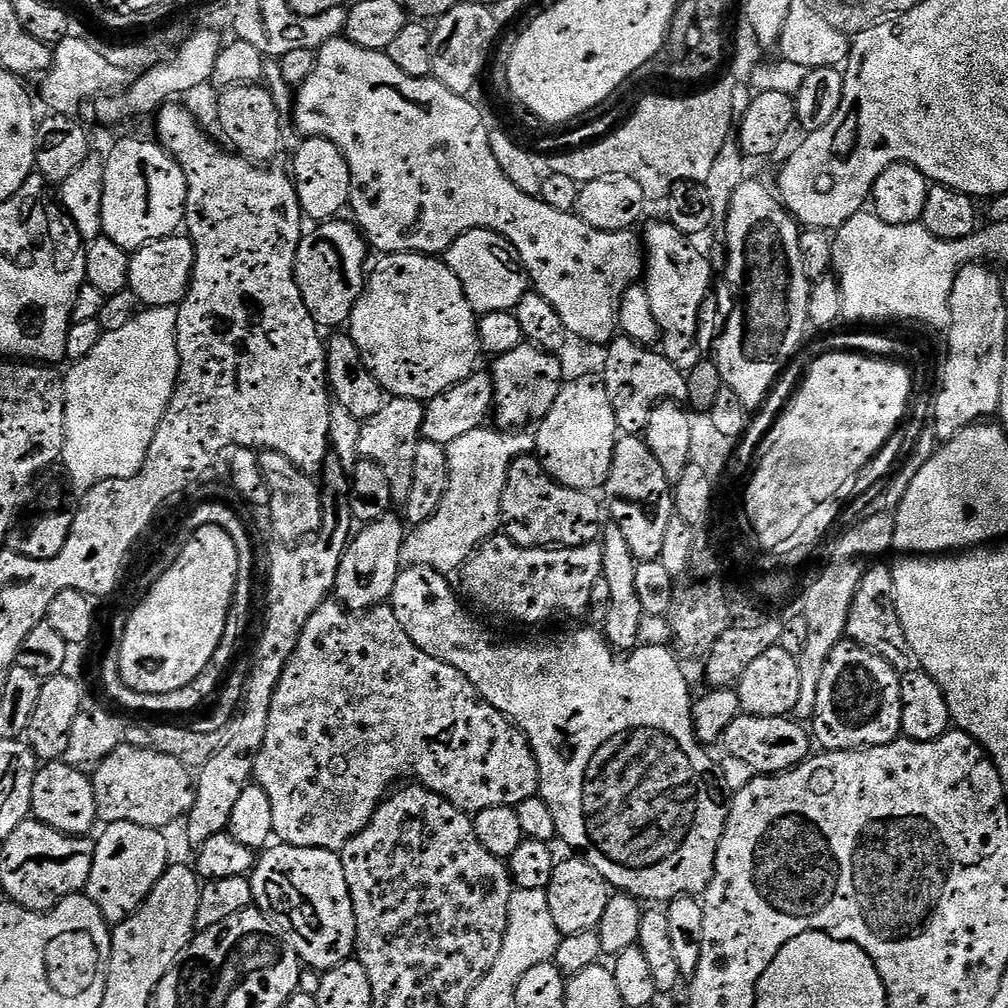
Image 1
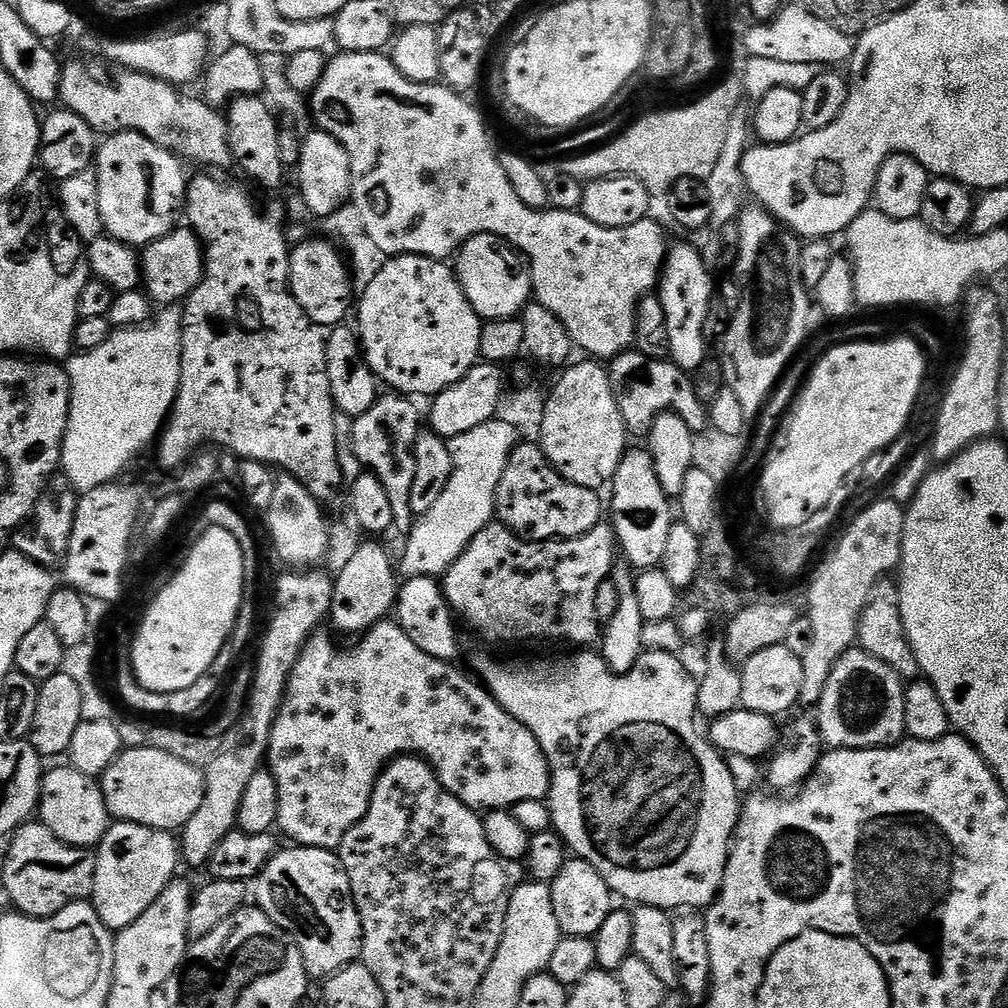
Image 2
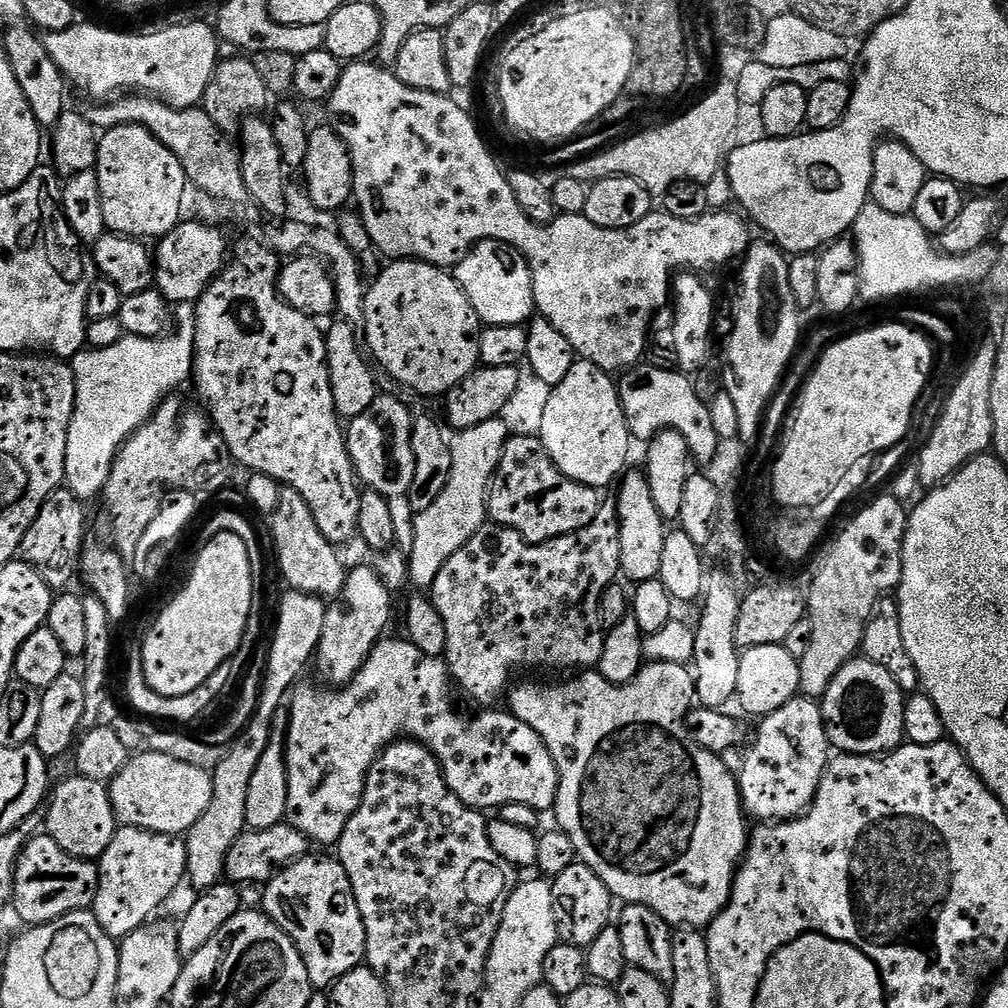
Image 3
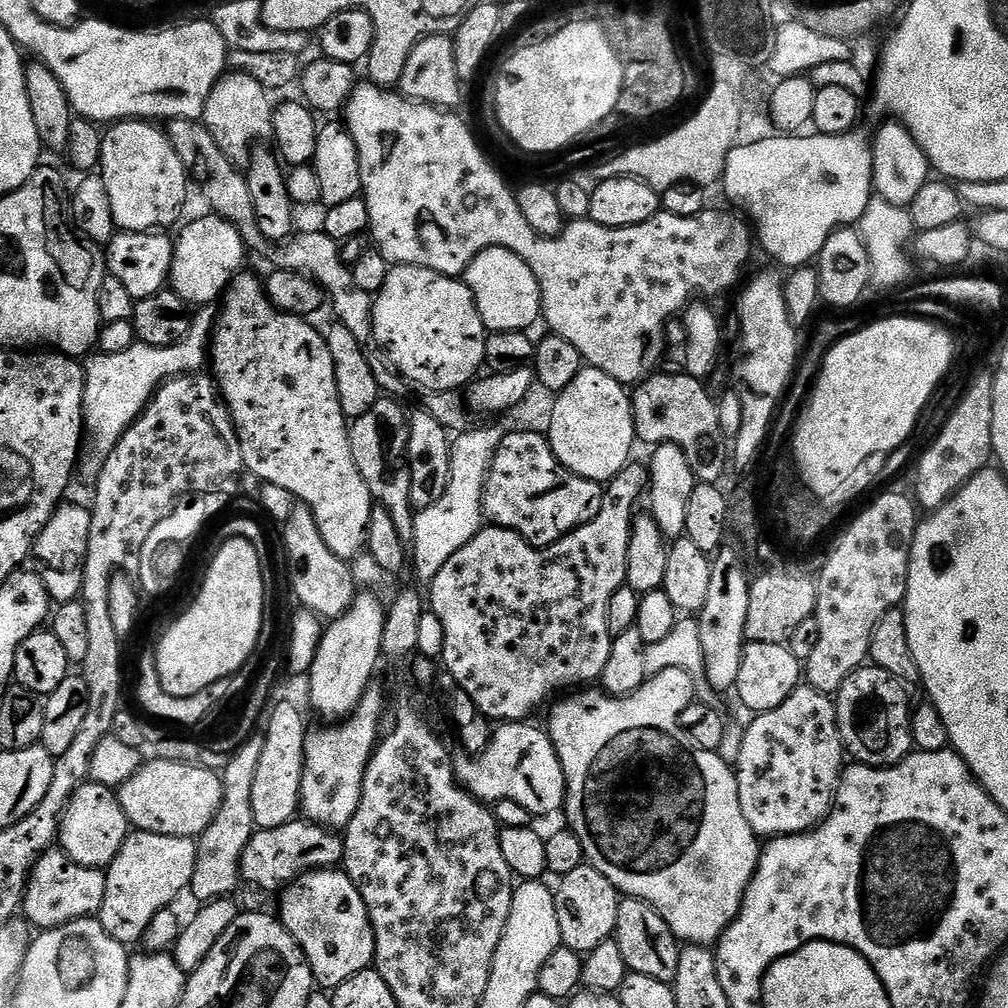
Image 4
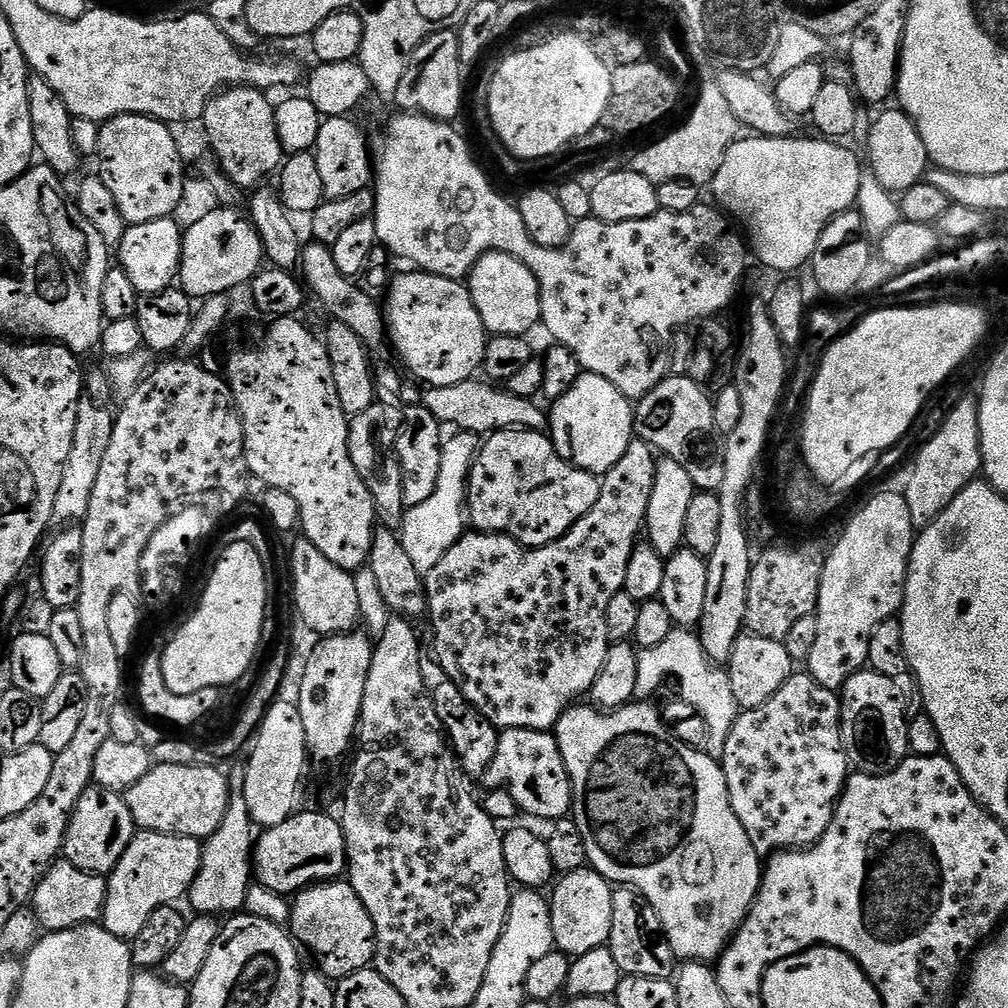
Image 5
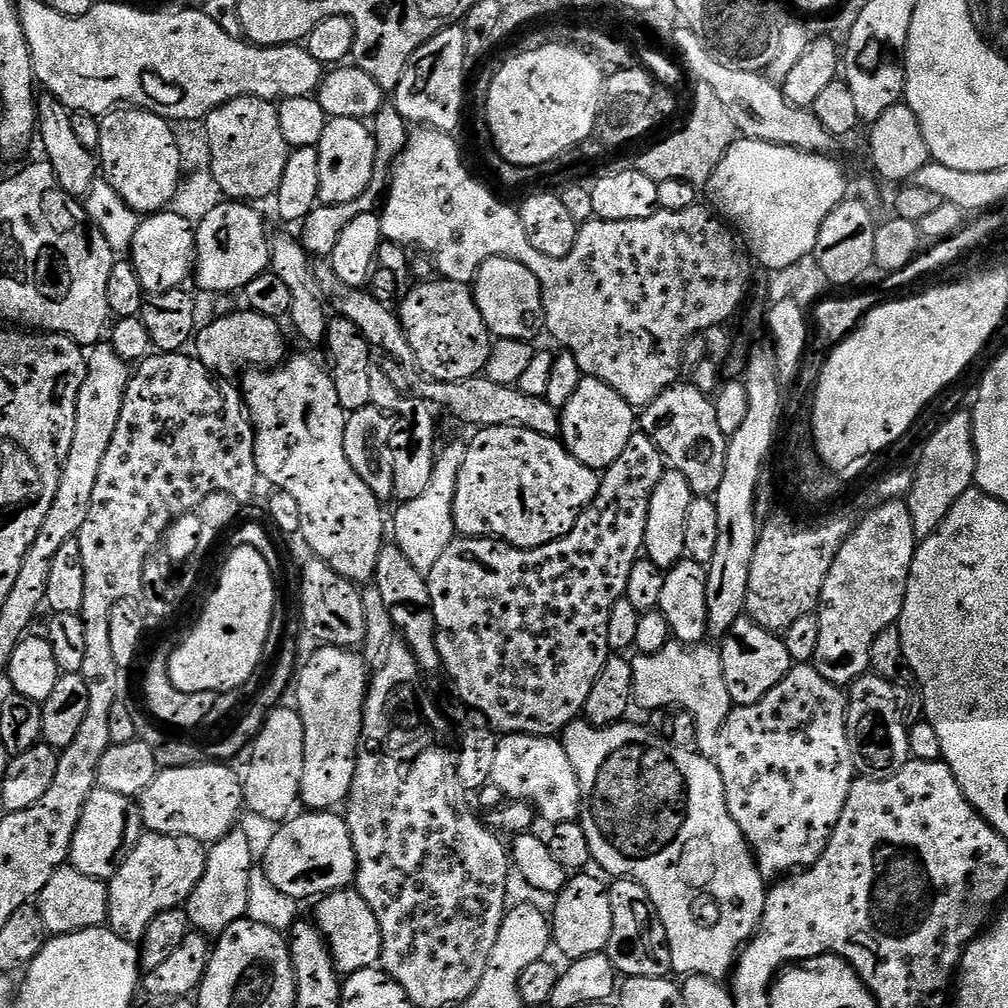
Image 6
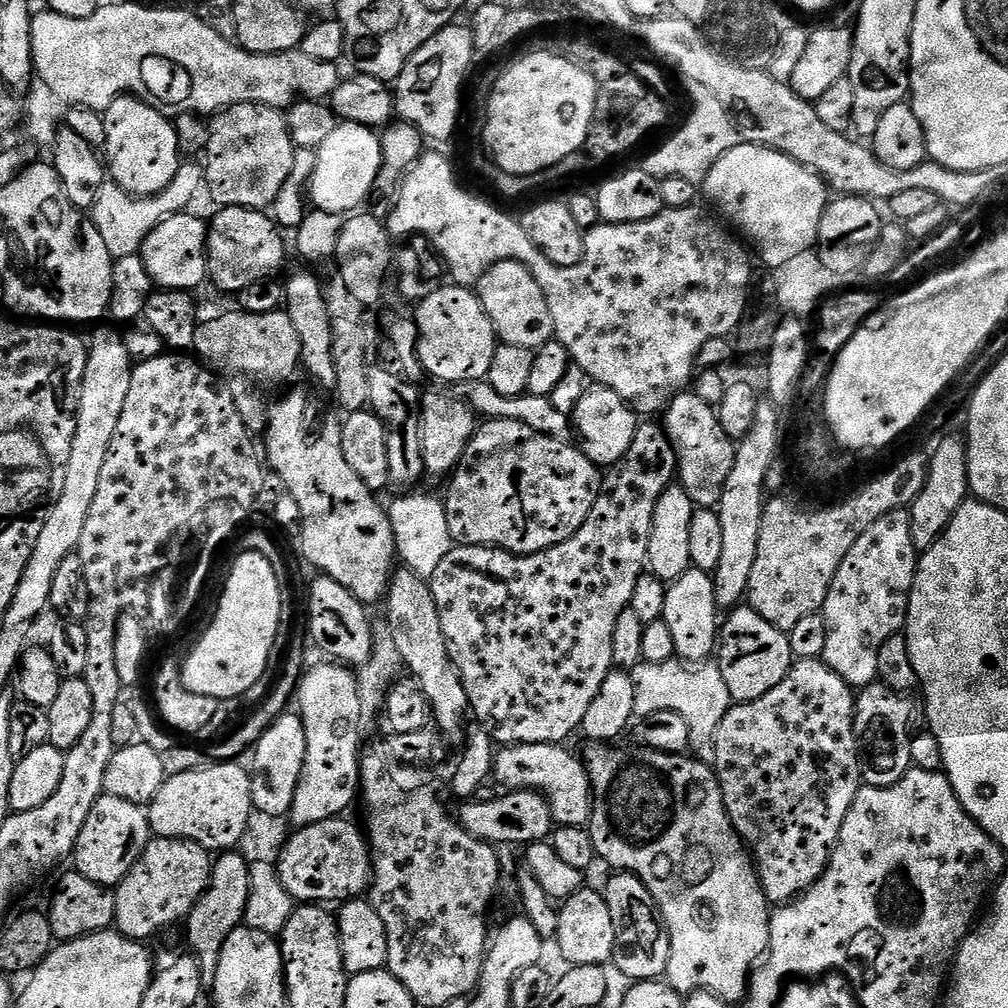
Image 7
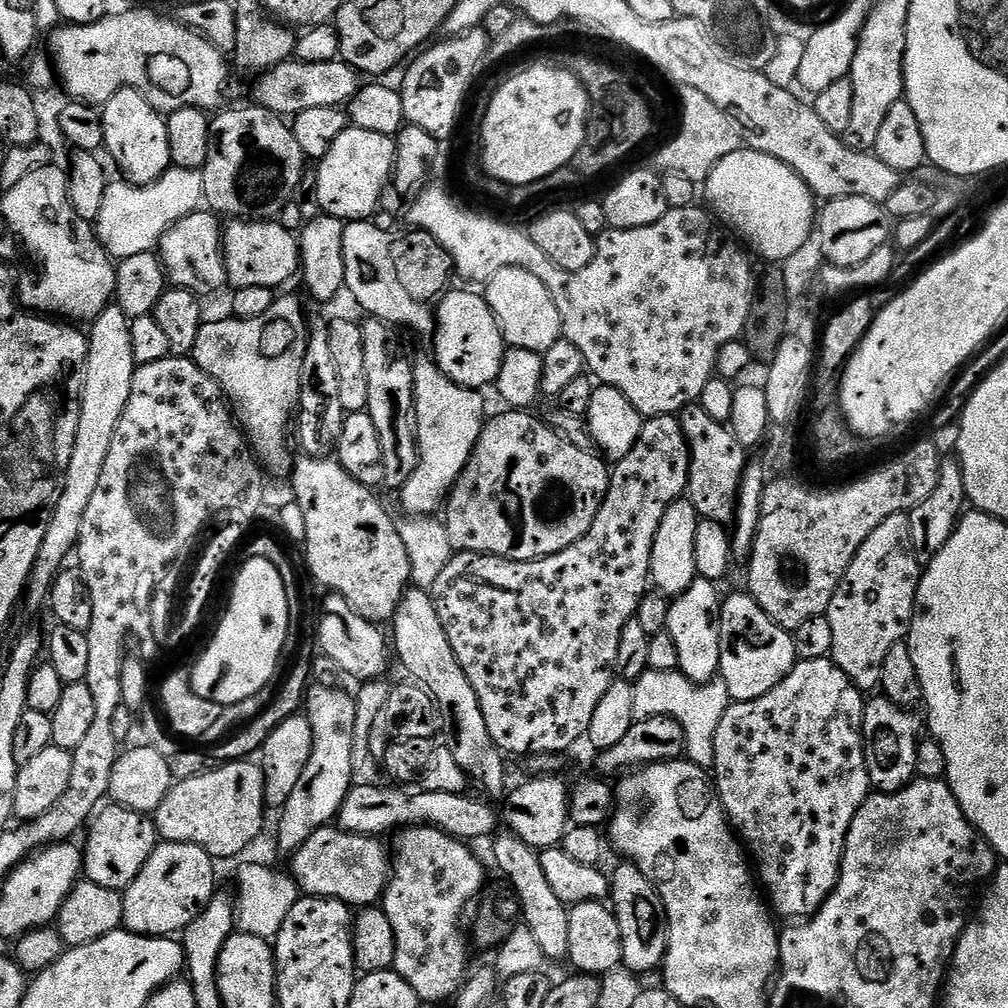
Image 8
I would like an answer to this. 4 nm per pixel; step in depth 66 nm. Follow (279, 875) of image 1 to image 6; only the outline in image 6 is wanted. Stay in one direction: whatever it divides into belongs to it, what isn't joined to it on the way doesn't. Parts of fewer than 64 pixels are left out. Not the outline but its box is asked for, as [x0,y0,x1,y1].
[314,892,382,974]

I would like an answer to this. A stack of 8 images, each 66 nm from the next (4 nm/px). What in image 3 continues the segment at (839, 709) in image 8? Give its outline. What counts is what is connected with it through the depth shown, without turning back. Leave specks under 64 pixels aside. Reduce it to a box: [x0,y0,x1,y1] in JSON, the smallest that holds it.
[738,694,830,822]

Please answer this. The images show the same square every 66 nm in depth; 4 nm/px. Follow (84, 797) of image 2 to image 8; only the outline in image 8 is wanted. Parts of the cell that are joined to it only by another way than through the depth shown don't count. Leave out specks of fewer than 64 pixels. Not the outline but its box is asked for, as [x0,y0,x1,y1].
[82,807,158,892]

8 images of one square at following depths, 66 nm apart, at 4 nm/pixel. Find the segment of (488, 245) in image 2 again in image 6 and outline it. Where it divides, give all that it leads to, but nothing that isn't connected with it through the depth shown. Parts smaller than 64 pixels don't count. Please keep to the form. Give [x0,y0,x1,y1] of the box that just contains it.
[474,256,544,341]

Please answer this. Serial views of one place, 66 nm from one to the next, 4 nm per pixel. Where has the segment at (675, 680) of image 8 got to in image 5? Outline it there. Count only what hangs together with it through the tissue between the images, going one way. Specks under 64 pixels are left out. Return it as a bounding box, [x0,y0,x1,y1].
[637,626,742,757]

